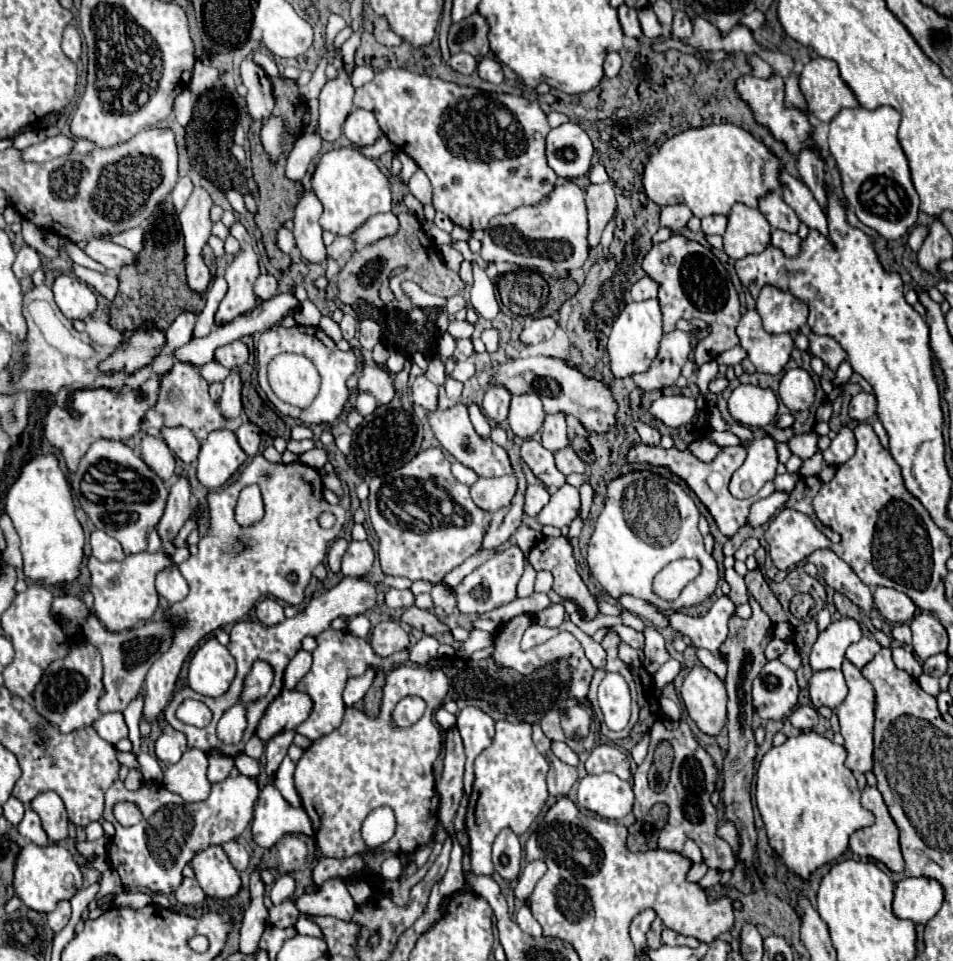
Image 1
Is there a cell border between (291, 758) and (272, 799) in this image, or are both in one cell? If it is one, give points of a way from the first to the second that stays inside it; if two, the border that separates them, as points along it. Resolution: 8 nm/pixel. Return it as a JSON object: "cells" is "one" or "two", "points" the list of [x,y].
{"cells":"two","points":[[272,782],[273,785],[280,791],[280,794],[282,794],[284,800],[288,802],[290,806],[293,806],[294,808],[302,807]]}

